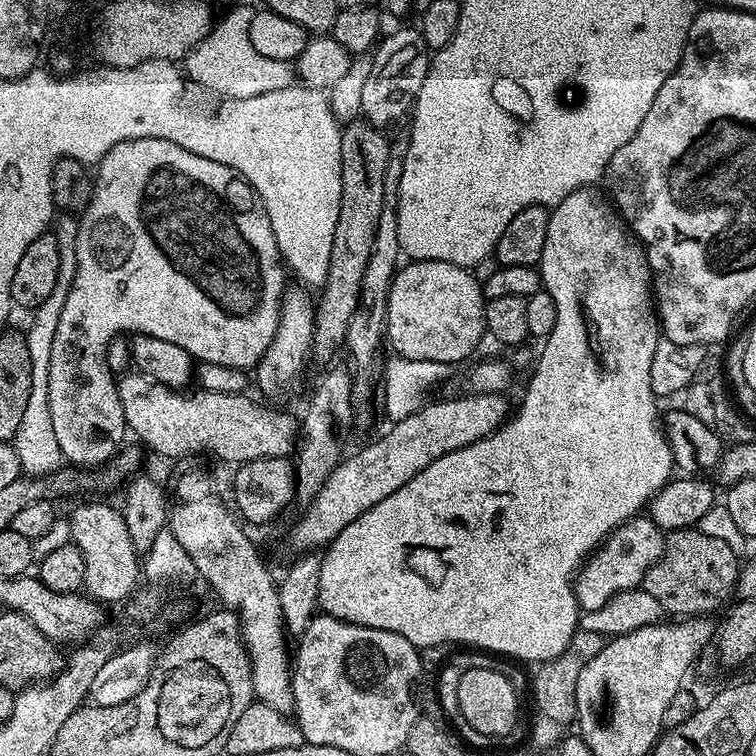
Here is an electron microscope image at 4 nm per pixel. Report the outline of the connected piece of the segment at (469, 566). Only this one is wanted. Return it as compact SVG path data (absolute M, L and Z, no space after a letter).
M592 186L574 190L574 194L566 194L566 198L549 211L546 246L542 246L538 267L543 291L554 298L558 322L554 322L554 330L550 330L543 341L544 349L536 360L536 369L528 380L528 389L520 405L517 408L515 405L514 411L498 430L478 442L470 442L470 446L442 454L438 462L430 462L422 474L414 474L402 490L394 490L394 494L390 494L390 498L382 498L378 506L370 506L366 514L354 518L354 522L350 522L350 526L346 526L342 534L327 545L318 574L317 605L323 615L374 630L390 630L406 638L406 642L418 650L432 648L435 644L460 644L456 646L471 646L489 654L501 652L504 656L535 662L553 660L567 650L582 615L582 609L576 602L576 573L615 528L641 515L674 476L672 447L664 434L661 413L656 413L658 397L652 392L650 384L650 366L662 329L654 303L648 257L644 254L643 244L632 235L609 197L603 191L596 191L600 190Z

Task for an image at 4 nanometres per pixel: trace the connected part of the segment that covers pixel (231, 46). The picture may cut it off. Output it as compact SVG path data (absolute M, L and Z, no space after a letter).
M240 4L224 19L213 25L208 36L188 52L182 66L191 82L195 82L225 99L254 98L275 90L291 87L296 80L295 65L291 61L263 57L250 43L250 18L253 7Z

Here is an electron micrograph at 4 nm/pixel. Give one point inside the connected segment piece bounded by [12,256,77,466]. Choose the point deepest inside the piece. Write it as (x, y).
(33, 430)

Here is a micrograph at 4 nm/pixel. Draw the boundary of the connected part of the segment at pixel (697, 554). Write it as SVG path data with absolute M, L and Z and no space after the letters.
M699 527L683 528L667 533L664 552L650 566L642 586L663 606L665 613L673 612L676 618L704 618L733 599L742 567L741 561L736 560L737 552L730 550L726 542L702 534Z

